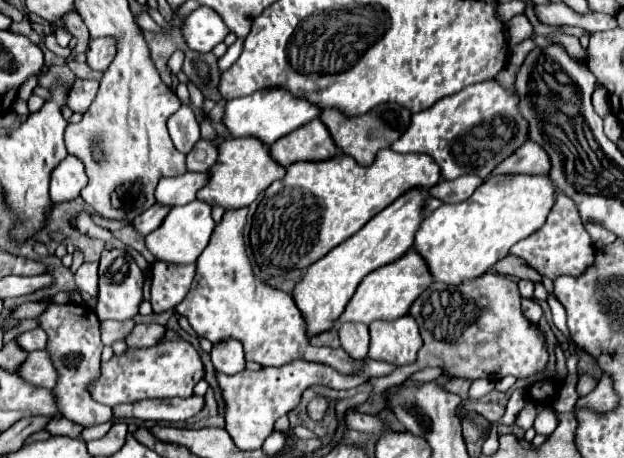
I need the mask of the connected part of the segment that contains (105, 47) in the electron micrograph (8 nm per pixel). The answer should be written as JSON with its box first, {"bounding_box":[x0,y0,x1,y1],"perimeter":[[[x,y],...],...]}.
{"bounding_box":[85,38,115,72],"perimeter":[[[111,38],[91,40],[85,54],[87,54],[87,66],[91,70],[105,72],[115,56],[115,40],[111,40]]]}

